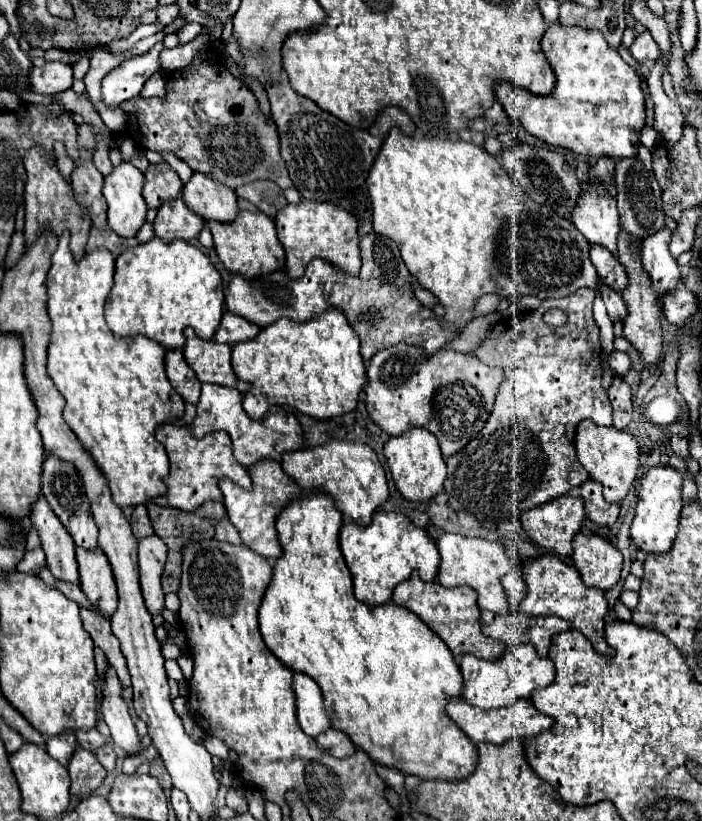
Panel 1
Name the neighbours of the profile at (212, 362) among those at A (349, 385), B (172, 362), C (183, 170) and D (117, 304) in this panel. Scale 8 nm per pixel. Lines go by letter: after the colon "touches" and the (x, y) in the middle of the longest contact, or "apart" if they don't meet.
A: touches (231, 364)
B: touches (190, 367)
C: apart
D: touches (195, 333)

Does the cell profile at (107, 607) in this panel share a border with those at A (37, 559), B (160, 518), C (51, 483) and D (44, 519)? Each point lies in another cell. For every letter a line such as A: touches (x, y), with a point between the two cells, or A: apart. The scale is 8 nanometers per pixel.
A: apart
B: apart
C: touches (87, 549)
D: touches (77, 565)

